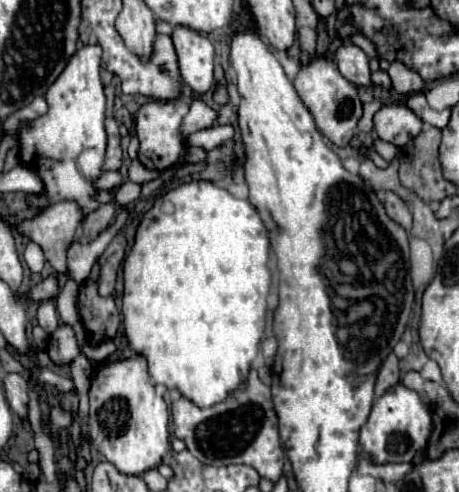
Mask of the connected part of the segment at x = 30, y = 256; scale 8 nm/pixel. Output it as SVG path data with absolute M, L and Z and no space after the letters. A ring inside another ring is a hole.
M29 241L29 243L27 243L23 257L25 257L25 263L29 265L29 269L31 269L31 271L35 271L35 273L39 273L39 271L43 269L43 265L45 265L43 251L41 251L41 247L39 247L39 245L35 245L33 241Z

